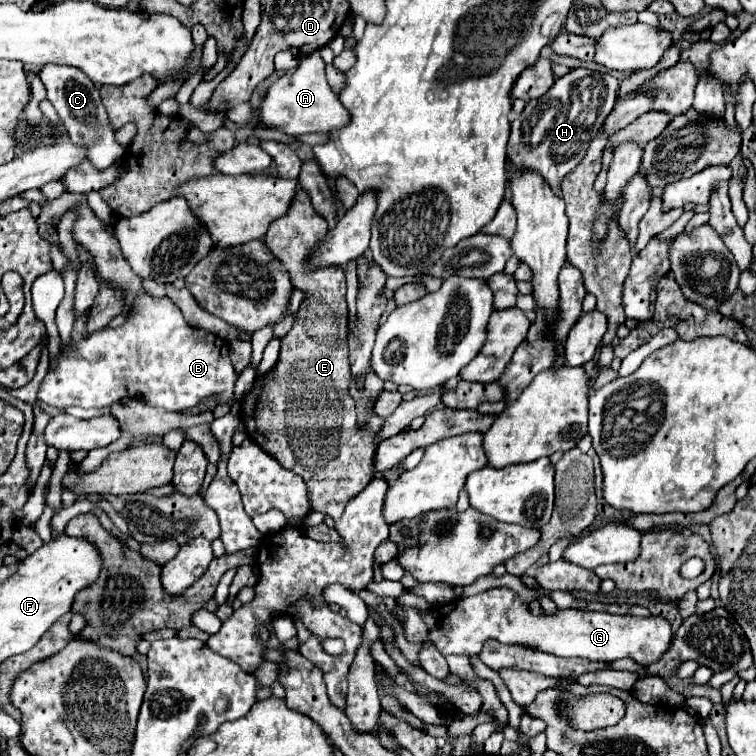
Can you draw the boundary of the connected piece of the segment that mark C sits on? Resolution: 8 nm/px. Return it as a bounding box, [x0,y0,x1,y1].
[37,64,123,170]

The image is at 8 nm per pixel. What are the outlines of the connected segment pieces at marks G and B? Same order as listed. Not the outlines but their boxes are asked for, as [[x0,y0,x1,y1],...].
[[393,588,671,666],[37,292,237,412]]

